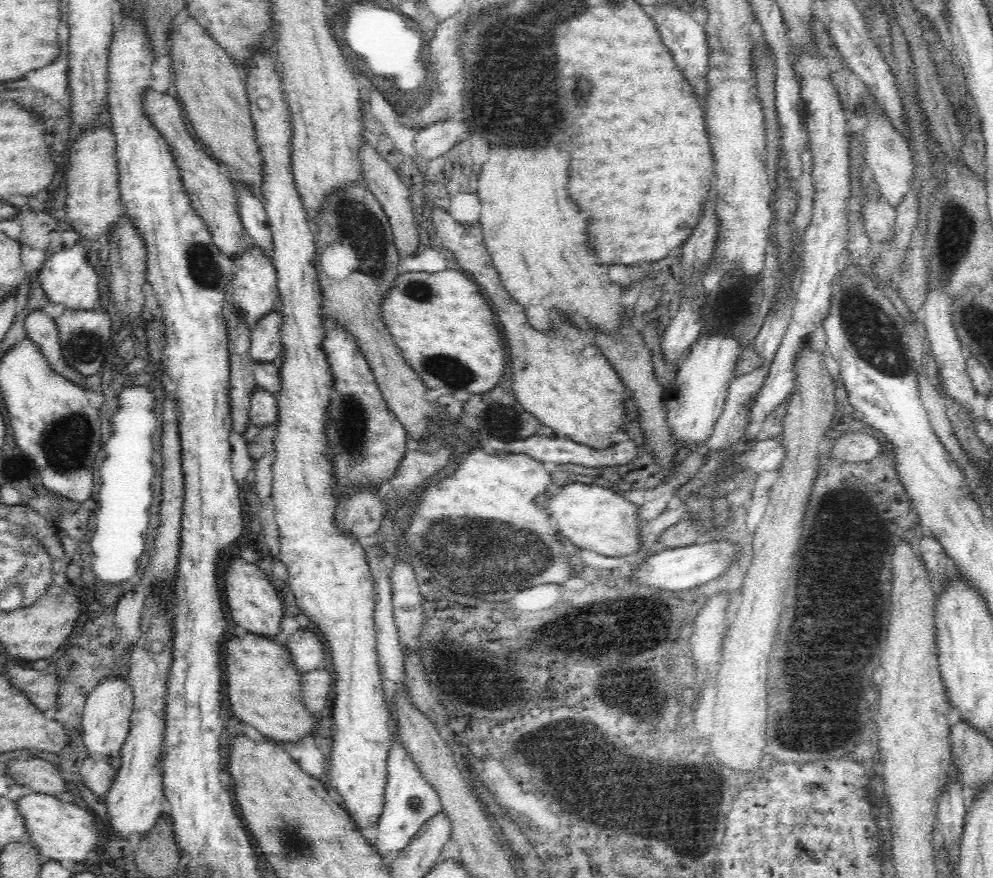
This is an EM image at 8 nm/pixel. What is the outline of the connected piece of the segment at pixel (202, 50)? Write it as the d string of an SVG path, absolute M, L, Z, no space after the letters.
M191 16L176 24L169 32L169 38L175 89L194 134L212 150L213 158L219 164L230 164L236 170L235 180L245 182L260 197L262 157L244 90L244 69Z

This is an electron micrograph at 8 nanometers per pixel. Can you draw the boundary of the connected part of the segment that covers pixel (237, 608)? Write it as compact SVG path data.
M228 556L226 566L224 566L222 588L224 588L228 612L232 615L235 624L242 626L247 632L272 639L272 636L278 632L278 626L280 626L280 620L283 617L283 607L279 593L264 571L254 562L246 562L244 557Z

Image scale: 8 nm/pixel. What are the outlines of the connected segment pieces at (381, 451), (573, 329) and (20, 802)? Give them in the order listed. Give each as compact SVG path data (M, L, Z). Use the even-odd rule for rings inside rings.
M336 323L334 326L334 331L322 342L334 379L322 421L326 435L326 455L334 470L334 475L331 475L337 506L334 521L342 533L358 539L378 532L382 524L384 502L378 499L377 492L382 484L396 476L409 444L406 429L385 404L354 338Z
M432 207L430 212L430 224L443 244L442 249L449 252L451 259L457 261L458 266L464 270L465 274L474 276L478 290L484 295L484 299L495 313L503 342L508 345L508 356L512 369L512 389L518 402L534 418L538 419L538 422L548 426L552 432L558 432L561 436L568 437L578 444L592 448L608 448L610 444L613 444L612 438L620 431L620 426L626 422L624 402L629 399L629 393L624 383L620 381L617 372L594 344L590 334L580 327L576 327L565 314L564 316L554 316L553 328L550 331L538 331L530 327L524 314L524 307L506 292L496 269L492 266L490 255L484 246L479 221L476 220L466 226L454 220L451 214L441 207Z
M31 793L16 800L17 810L24 820L29 843L41 856L40 862L74 860L80 862L94 856L94 850L100 846L100 830L94 822L94 816L88 814L73 803L57 800L54 795Z

